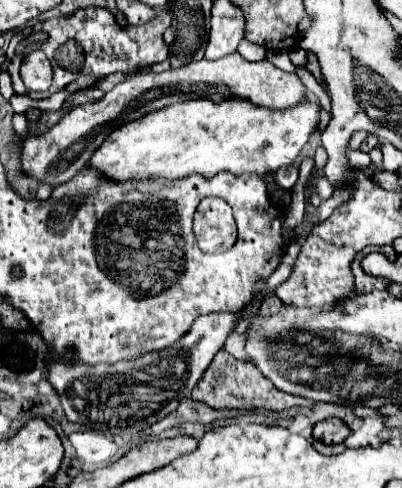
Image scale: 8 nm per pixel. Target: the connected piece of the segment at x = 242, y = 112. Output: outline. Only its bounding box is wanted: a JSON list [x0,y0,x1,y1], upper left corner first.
[88,100,320,182]

